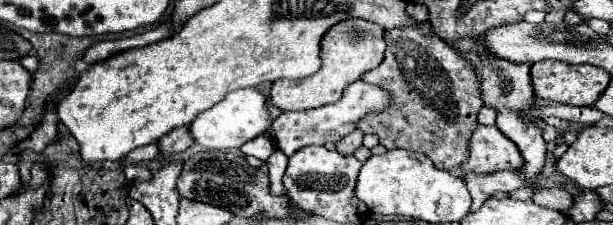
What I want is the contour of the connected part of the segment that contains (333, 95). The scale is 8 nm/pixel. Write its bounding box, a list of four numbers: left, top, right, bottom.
[270,19,386,111]

